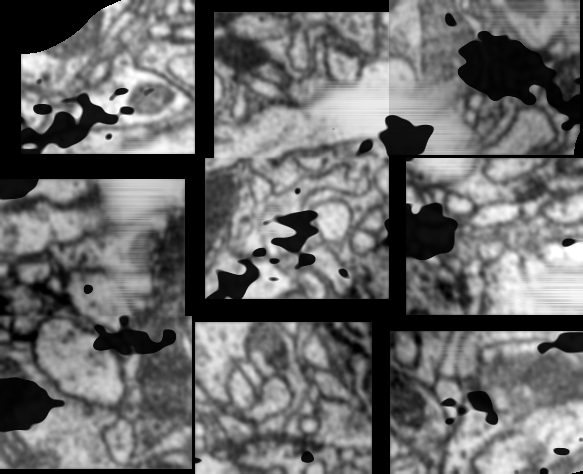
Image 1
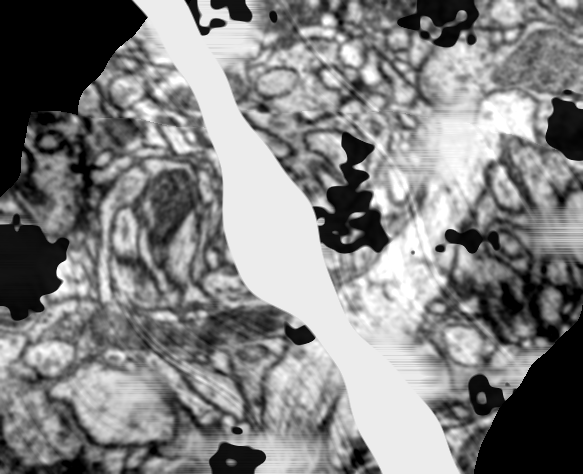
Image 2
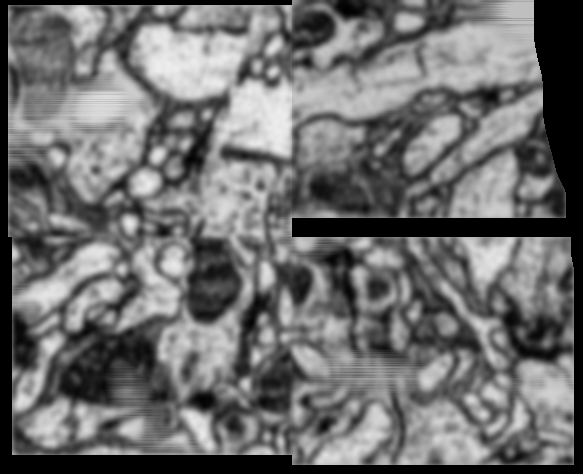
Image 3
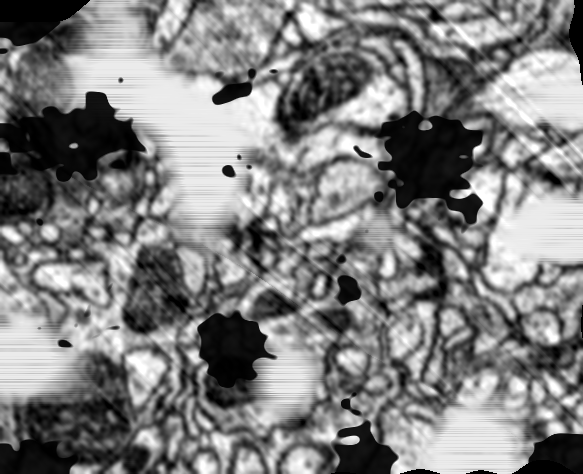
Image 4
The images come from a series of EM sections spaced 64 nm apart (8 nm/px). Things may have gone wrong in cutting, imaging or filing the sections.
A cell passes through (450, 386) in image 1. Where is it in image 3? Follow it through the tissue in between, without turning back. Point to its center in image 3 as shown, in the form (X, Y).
(196, 420)

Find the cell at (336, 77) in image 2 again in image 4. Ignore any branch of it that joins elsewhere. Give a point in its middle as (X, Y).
(89, 280)

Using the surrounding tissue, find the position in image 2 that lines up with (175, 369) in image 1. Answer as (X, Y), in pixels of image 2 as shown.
(119, 315)

